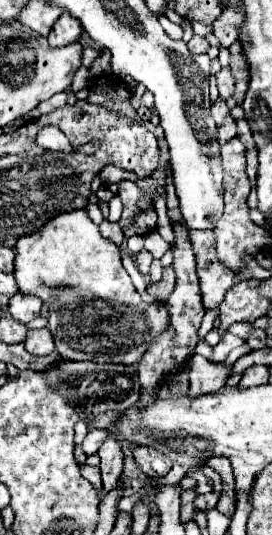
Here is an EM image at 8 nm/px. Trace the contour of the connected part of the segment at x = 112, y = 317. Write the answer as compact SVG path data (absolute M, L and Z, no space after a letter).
M74 210L60 214L38 232L20 236L16 244L16 282L18 290L38 296L46 304L54 304L54 318L48 318L50 332L56 342L56 350L66 360L92 360L92 362L114 362L114 364L136 364L140 356L150 348L154 338L162 334L170 316L162 302L148 304L140 298L136 288L130 282L128 272L122 266L118 246L104 238L98 226L88 218L86 210Z

